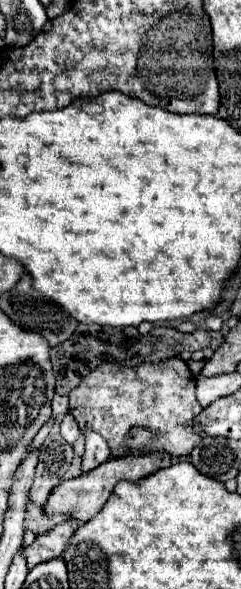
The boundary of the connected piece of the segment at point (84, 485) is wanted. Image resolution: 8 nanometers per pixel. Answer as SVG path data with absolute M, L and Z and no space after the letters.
M152 452L152 454L142 454L142 456L122 456L122 458L110 458L104 464L100 464L98 468L94 468L94 472L82 474L78 478L66 480L60 486L56 486L44 506L44 510L48 514L66 514L66 516L74 516L80 522L86 522L90 518L96 516L96 512L102 510L102 506L106 504L108 496L114 490L114 484L118 480L138 480L142 476L148 476L160 468L166 468L172 464L172 456L166 452Z

